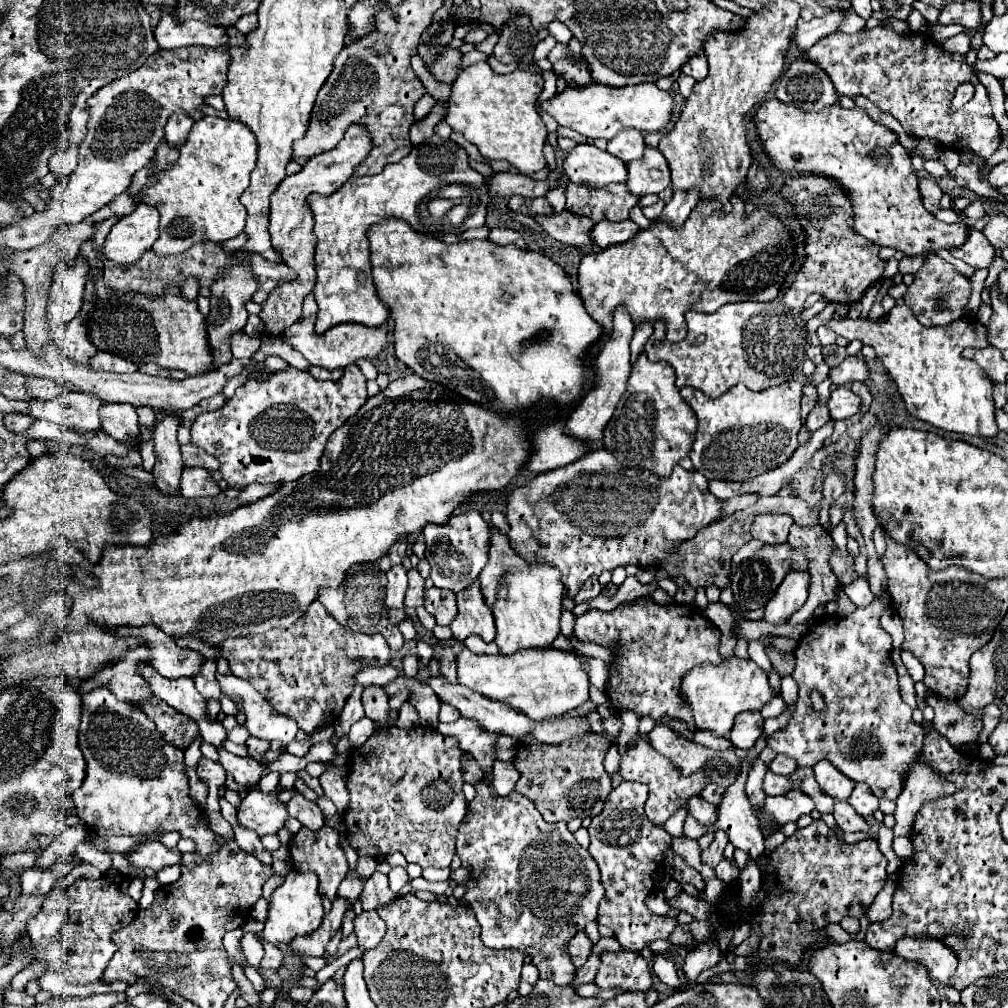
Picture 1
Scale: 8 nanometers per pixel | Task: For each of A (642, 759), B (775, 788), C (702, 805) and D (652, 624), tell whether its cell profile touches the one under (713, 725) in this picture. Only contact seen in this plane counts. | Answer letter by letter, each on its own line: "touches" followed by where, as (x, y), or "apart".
A: apart
B: apart
C: apart
D: touches (682, 690)

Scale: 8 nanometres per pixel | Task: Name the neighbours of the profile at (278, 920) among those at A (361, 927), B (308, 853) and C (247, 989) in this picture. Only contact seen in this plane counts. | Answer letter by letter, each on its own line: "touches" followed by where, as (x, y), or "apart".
A: apart
B: touches (313, 872)
C: apart

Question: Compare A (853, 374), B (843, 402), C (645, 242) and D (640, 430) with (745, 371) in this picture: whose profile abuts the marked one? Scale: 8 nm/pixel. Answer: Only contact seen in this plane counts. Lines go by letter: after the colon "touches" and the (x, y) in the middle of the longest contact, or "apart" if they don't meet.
A: apart
B: apart
C: touches (704, 311)
D: touches (665, 362)

